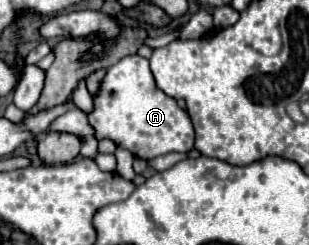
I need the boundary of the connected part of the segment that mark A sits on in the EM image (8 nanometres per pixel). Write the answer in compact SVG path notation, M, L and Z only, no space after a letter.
M128 55L106 71L100 93L94 97L94 111L88 119L98 139L108 137L144 161L172 151L186 153L194 147L194 127L188 113L178 107L176 99L156 89L148 59L140 55Z

